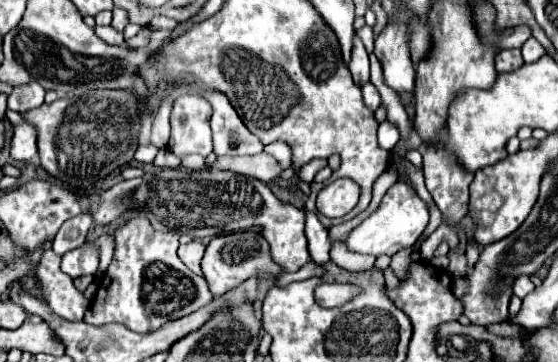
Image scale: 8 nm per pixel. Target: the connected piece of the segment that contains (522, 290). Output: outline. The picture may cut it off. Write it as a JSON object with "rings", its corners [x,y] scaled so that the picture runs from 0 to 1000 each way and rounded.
{"rings":[[[935,760],[935,765],[925,771],[925,782],[921,782],[921,815],[928,815],[932,826],[939,826],[953,804],[957,804],[957,782],[950,776],[950,765]]]}

